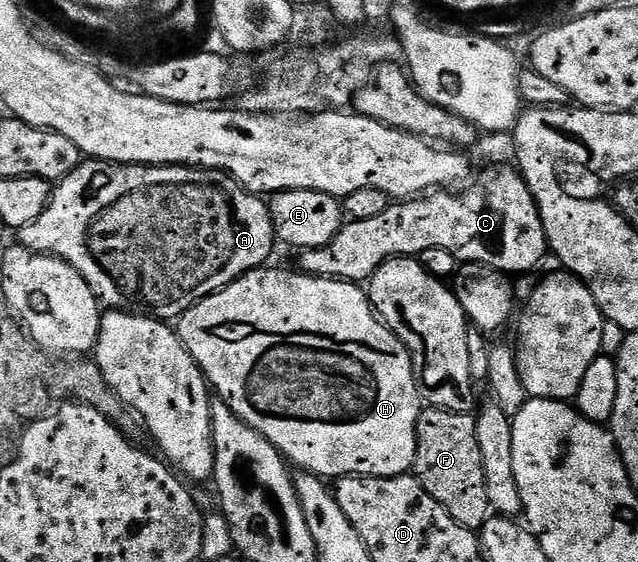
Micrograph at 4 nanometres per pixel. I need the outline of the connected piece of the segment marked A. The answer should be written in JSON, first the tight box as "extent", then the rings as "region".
{"extent":[19,160,275,320],"region":[[[85,160],[75,168],[66,178],[56,183],[49,199],[49,207],[35,220],[35,224],[27,224],[19,232],[20,245],[26,246],[36,254],[52,254],[55,258],[62,258],[91,288],[102,307],[111,310],[124,310],[126,314],[143,314],[146,318],[162,320],[177,320],[187,313],[196,302],[201,302],[211,296],[216,290],[230,286],[237,278],[242,278],[252,270],[264,267],[269,253],[275,247],[273,221],[269,215],[269,203],[264,197],[246,190],[240,182],[225,173],[224,170],[206,170],[196,166],[131,166],[120,162],[102,162],[100,160]]]}

